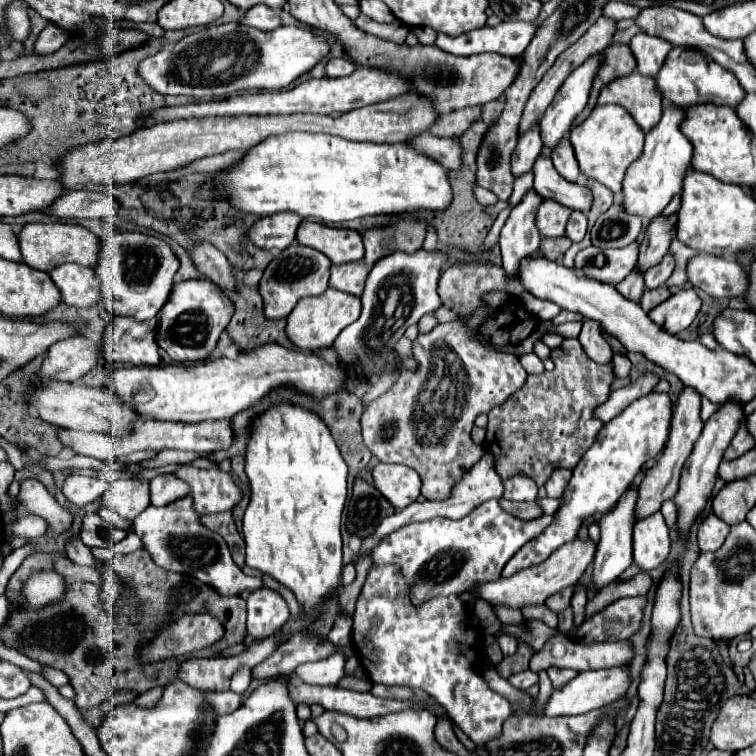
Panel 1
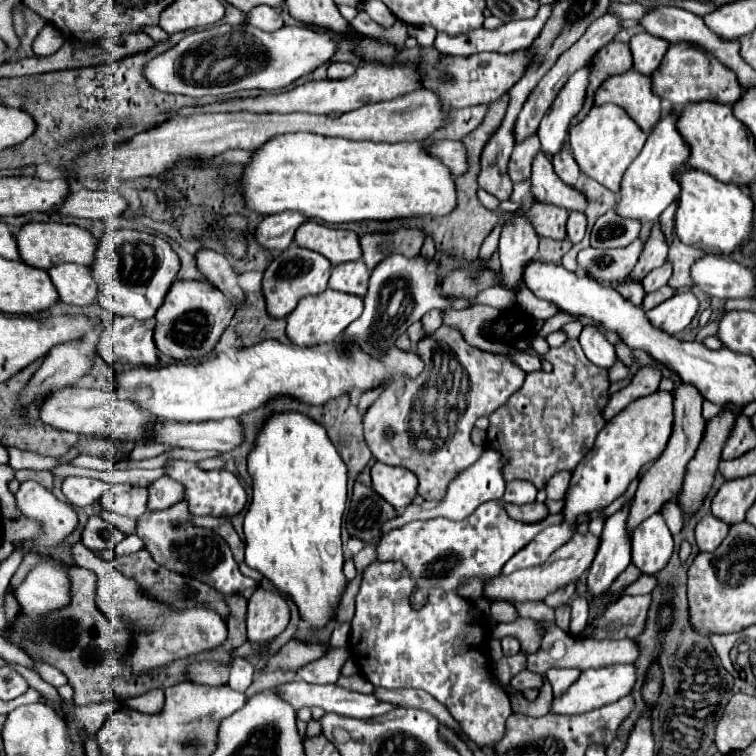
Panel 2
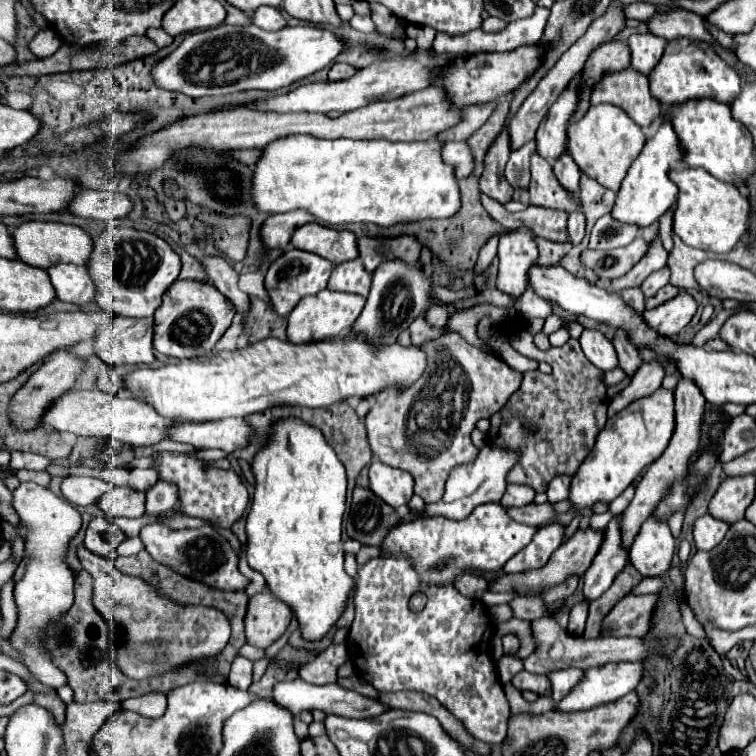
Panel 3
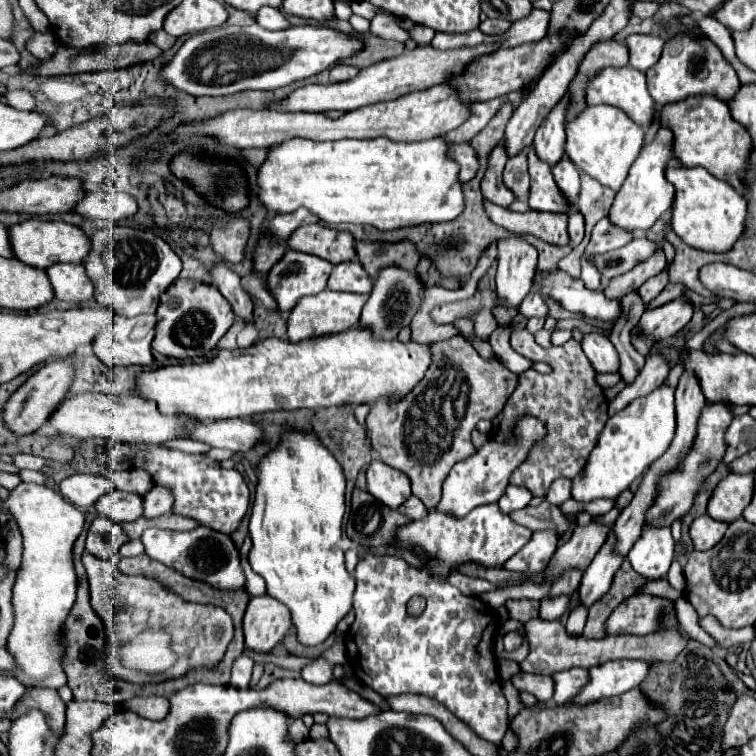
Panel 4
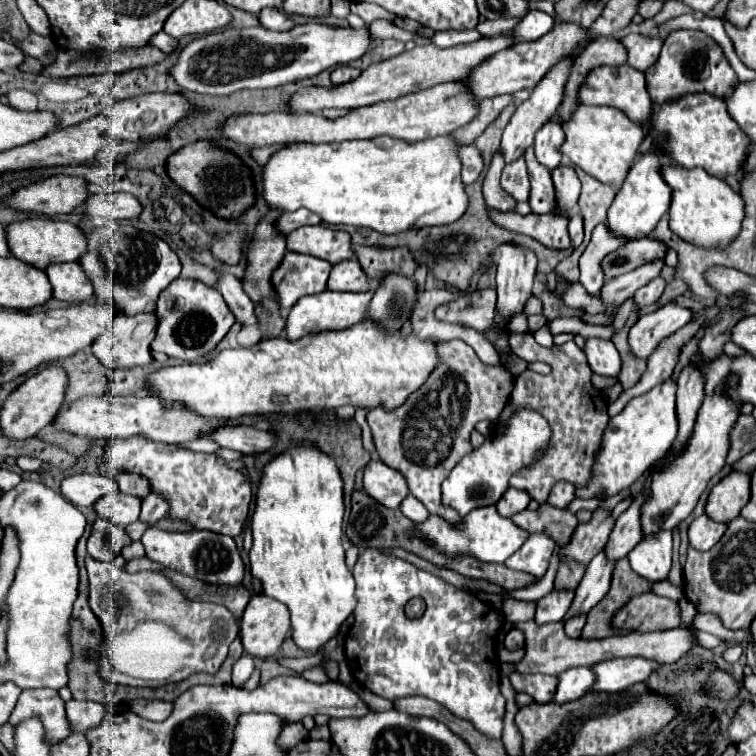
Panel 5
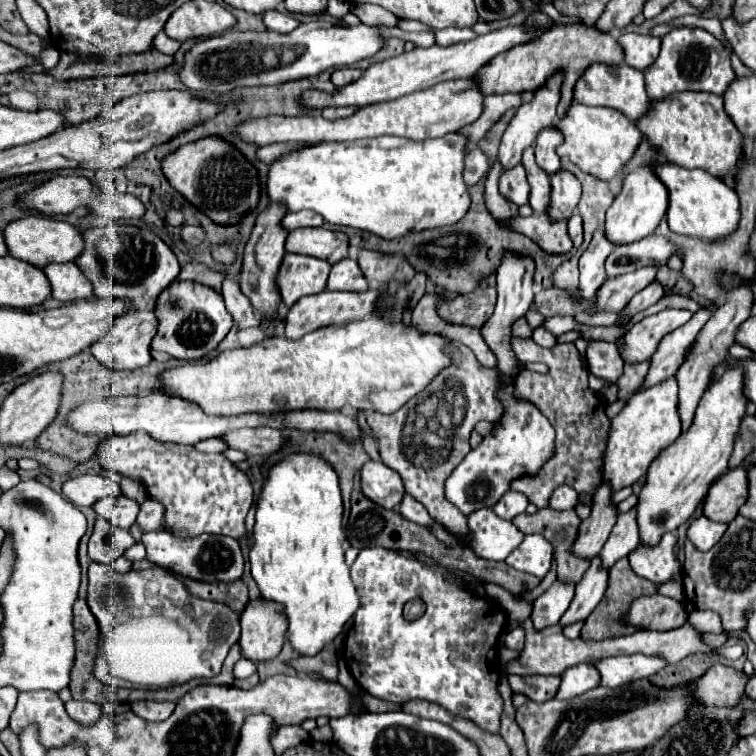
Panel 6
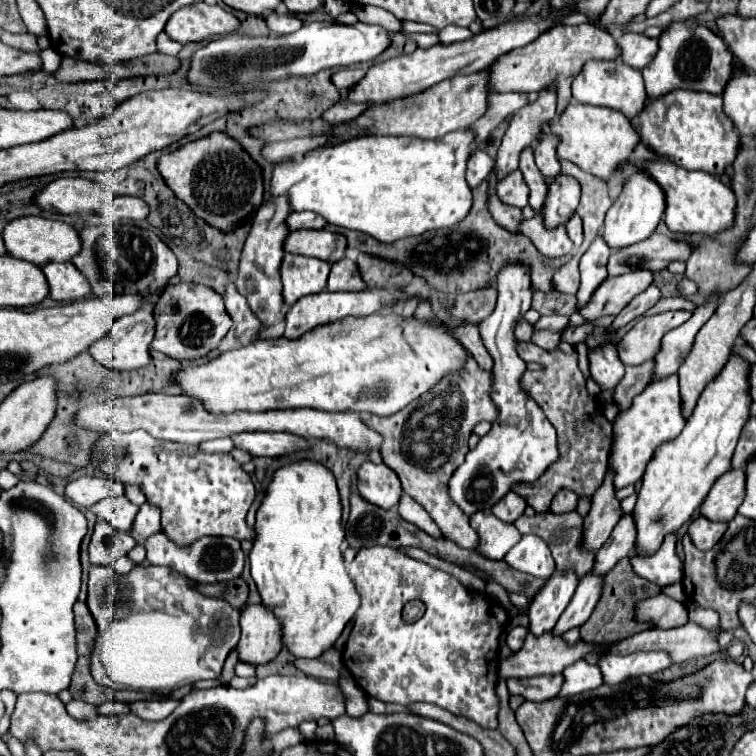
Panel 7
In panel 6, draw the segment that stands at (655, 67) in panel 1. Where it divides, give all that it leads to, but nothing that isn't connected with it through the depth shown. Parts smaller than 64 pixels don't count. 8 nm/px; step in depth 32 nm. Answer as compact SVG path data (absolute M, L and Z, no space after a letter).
M622 34L618 42L624 50L624 62L638 70L648 68L660 52L660 38L648 34Z

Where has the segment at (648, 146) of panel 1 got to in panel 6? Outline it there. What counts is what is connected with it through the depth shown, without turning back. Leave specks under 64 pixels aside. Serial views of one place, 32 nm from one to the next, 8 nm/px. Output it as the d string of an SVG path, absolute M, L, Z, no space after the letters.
M644 160L642 164L638 164L626 176L622 192L616 196L614 204L606 212L604 234L606 234L608 242L612 242L614 246L632 244L636 240L642 240L642 238L650 236L666 214L668 190L664 190L664 184L660 184L660 180L656 180L656 174L652 172L652 166L654 166L654 160Z

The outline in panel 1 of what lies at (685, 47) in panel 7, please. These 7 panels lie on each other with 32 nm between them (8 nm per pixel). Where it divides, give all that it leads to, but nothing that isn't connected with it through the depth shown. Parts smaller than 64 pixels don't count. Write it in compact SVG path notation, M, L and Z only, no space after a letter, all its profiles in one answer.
M674 46L654 80L656 80L658 92L668 102L676 104L678 108L692 106L692 104L704 104L704 102L724 104L724 106L728 104L736 108L736 104L740 104L744 96L744 90L740 88L740 82L736 80L736 76L732 76L732 72L728 72L726 68L720 68L720 64L712 62L712 58L704 58L704 54L694 48Z

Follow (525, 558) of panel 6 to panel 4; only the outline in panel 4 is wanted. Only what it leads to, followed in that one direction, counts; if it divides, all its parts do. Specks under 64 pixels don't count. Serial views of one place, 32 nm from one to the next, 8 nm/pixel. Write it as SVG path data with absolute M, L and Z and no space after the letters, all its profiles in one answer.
M534 532L530 542L520 548L506 564L508 570L518 570L524 574L542 574L548 568L552 554L556 552L556 534L554 532Z

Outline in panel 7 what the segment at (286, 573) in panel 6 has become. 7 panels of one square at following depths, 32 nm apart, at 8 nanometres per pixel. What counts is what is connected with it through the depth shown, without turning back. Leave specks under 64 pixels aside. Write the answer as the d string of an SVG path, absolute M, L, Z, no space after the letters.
M312 460L280 468L256 512L256 540L250 550L252 578L262 604L282 626L282 644L294 658L320 658L334 646L360 604L342 558L342 504L332 472Z

